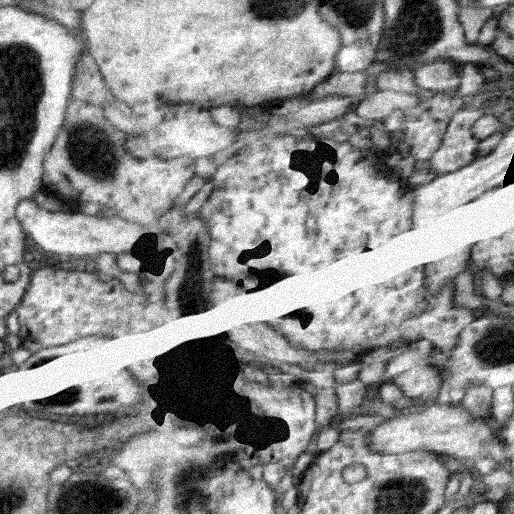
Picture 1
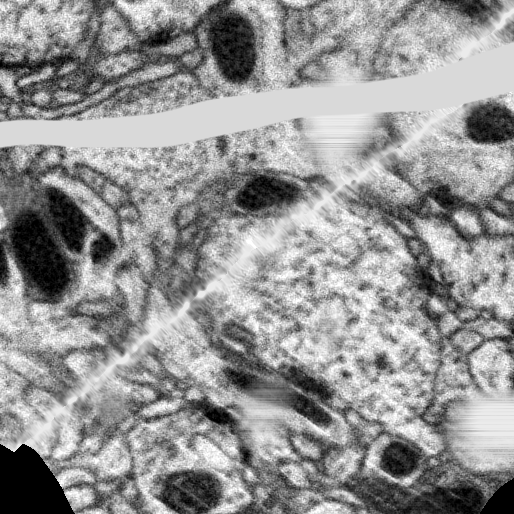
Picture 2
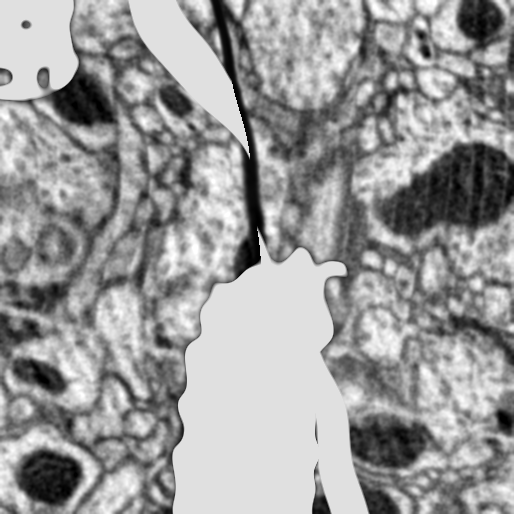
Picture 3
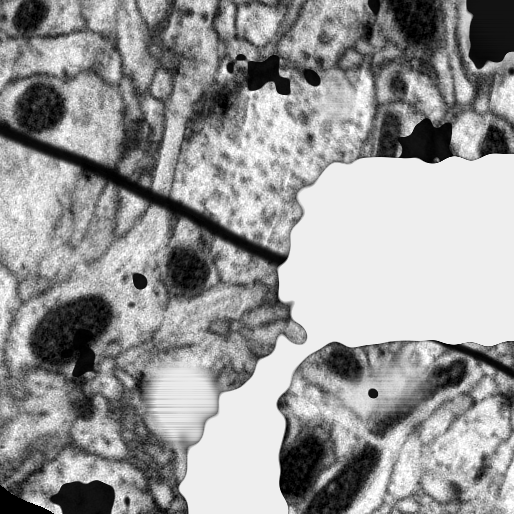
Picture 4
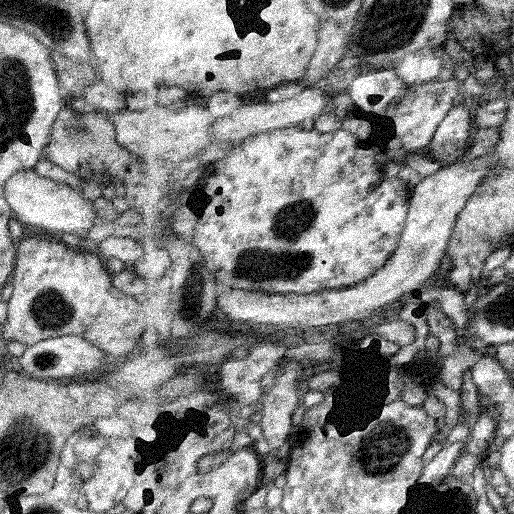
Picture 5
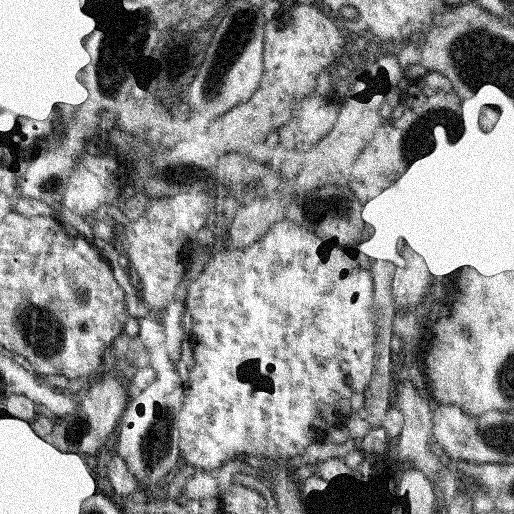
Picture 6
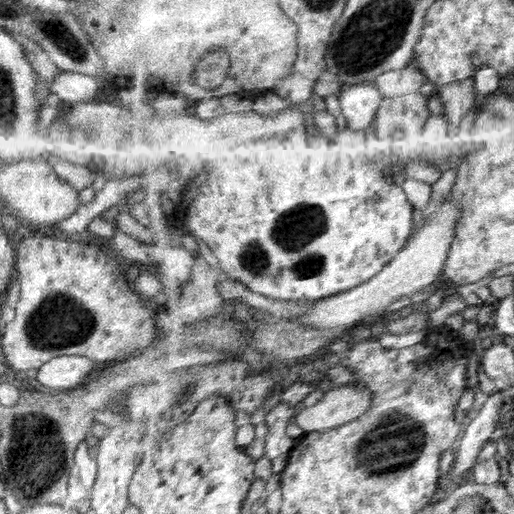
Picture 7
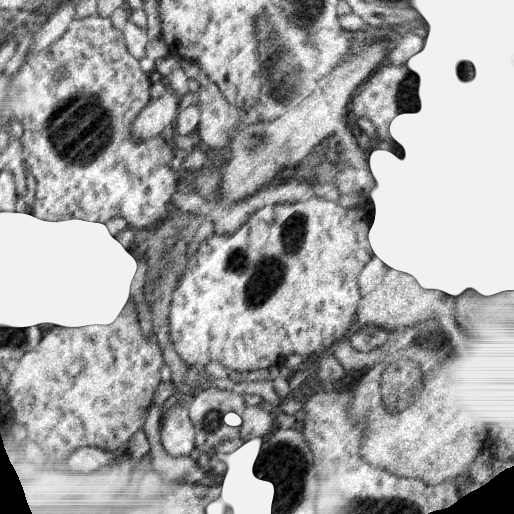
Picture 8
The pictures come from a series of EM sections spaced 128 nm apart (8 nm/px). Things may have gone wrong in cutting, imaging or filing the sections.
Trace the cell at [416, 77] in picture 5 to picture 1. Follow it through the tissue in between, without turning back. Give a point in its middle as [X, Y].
[443, 77]

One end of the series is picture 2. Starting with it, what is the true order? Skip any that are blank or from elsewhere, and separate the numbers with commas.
2, 4, 6, 1, 5, 7, 8, 3

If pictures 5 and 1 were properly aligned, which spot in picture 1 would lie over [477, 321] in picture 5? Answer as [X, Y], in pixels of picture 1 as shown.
[496, 359]

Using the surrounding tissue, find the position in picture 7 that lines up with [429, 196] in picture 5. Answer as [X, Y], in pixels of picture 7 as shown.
[434, 205]

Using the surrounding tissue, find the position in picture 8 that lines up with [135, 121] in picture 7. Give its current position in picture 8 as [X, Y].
[435, 296]

